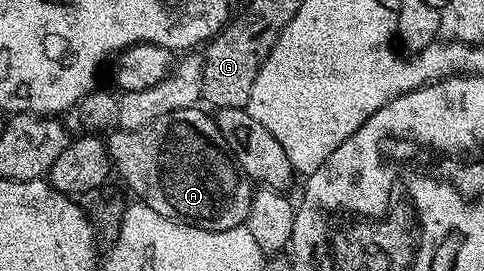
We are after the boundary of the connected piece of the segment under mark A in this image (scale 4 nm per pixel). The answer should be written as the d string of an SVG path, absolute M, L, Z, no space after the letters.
M194 105L158 116L158 120L150 120L146 128L113 129L106 138L108 156L115 173L116 170L120 173L121 180L140 197L137 199L143 205L176 222L185 222L187 226L226 232L247 223L254 186L229 152L213 115L207 109L200 109L199 105Z

